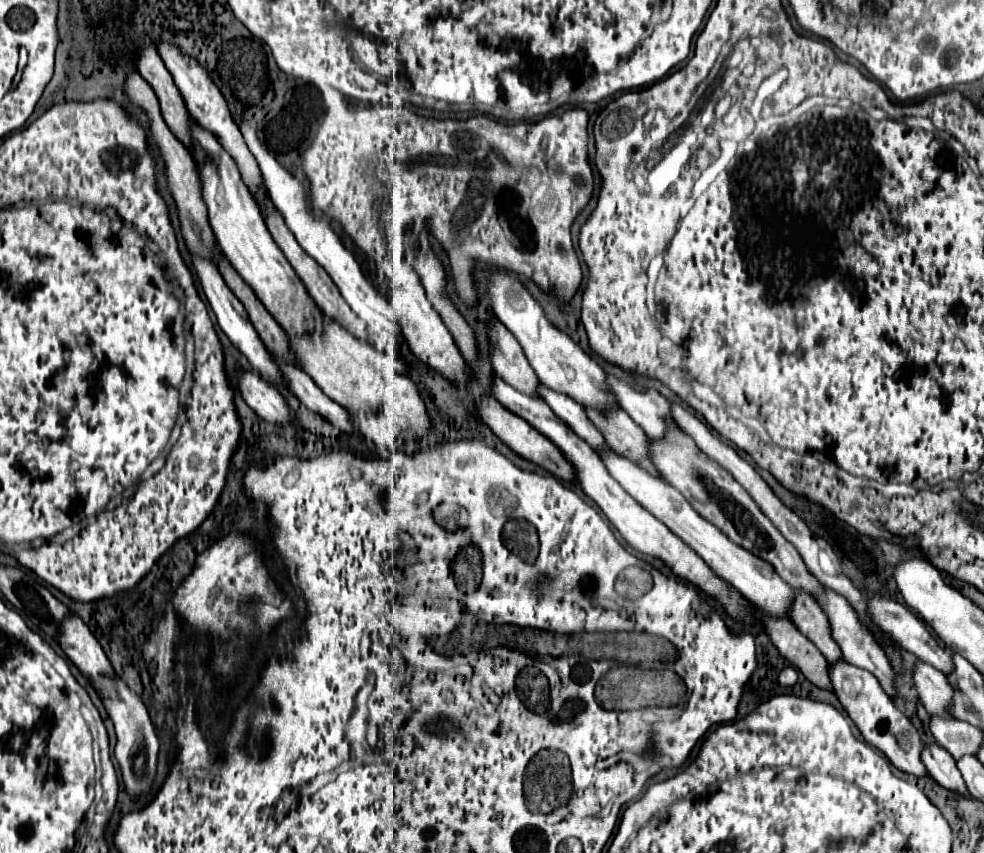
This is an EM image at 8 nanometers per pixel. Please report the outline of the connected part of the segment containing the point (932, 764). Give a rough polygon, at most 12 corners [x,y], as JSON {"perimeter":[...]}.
{"perimeter":[[924,745],[924,767],[946,789],[968,795],[946,749]]}

